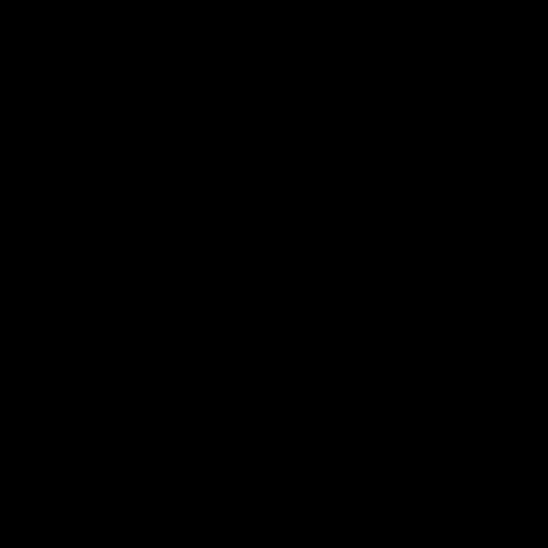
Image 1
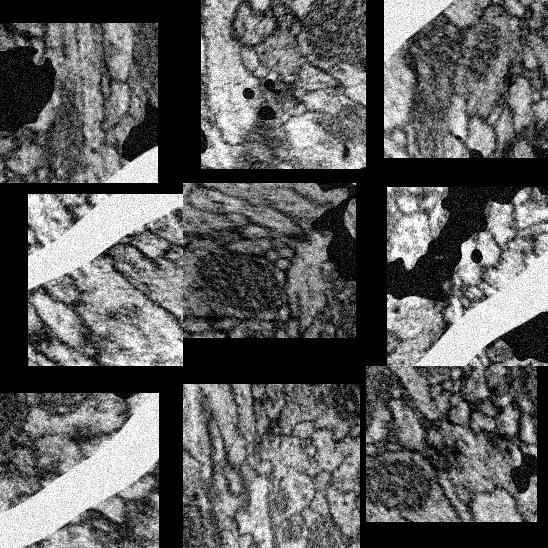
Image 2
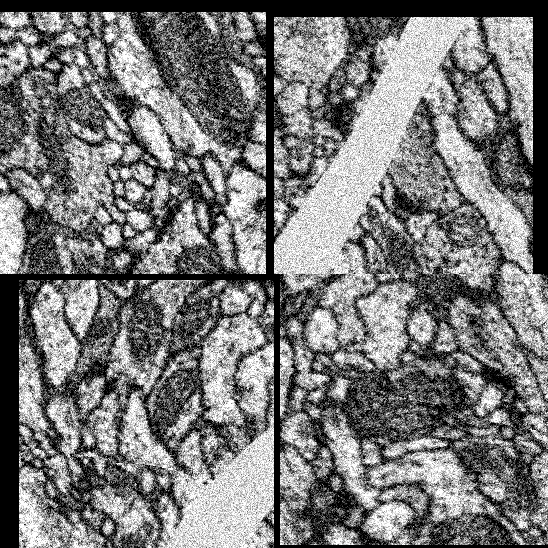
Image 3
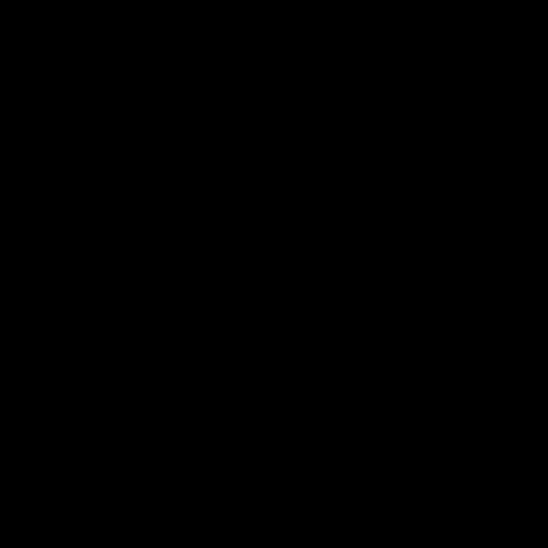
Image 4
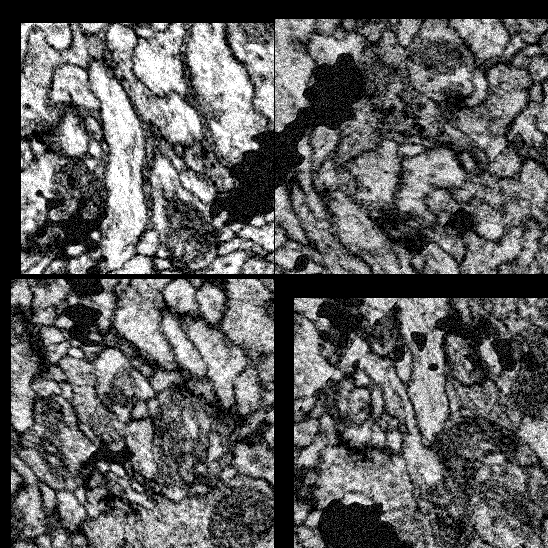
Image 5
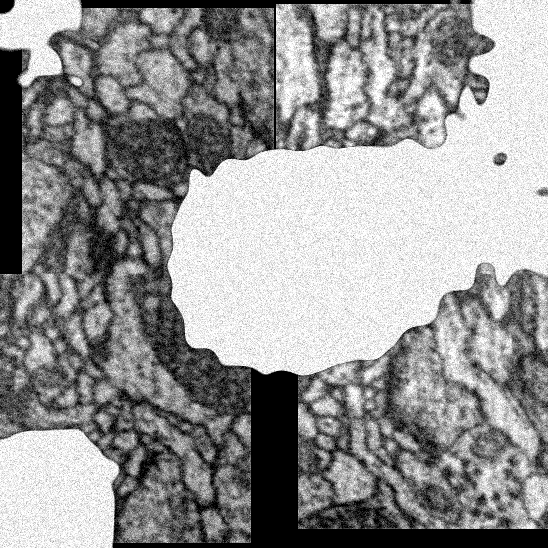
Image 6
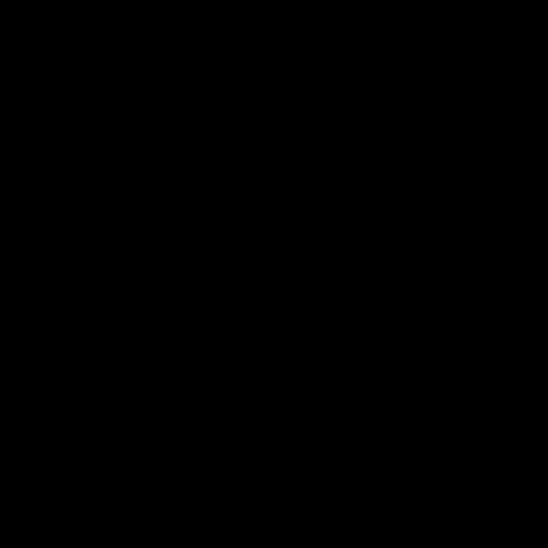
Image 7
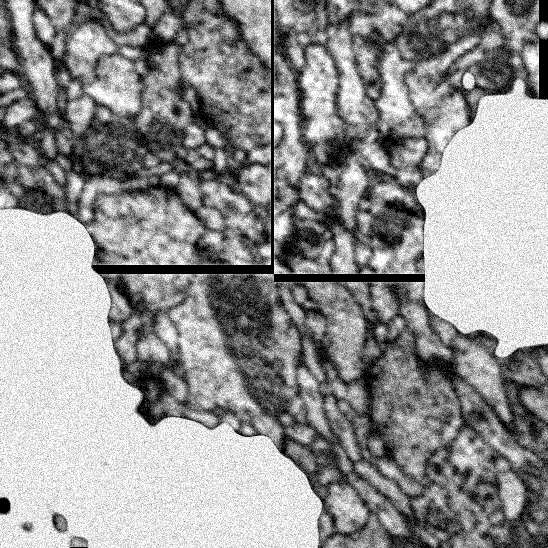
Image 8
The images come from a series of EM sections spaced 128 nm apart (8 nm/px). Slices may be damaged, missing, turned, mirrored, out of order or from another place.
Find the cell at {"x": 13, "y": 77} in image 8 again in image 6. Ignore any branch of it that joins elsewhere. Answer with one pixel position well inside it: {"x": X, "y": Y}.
{"x": 30, "y": 95}

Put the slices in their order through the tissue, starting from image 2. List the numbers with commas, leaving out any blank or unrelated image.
2, 5, 3, 6, 8

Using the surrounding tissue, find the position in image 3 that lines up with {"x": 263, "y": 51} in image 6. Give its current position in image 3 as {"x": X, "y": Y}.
{"x": 483, "y": 306}

